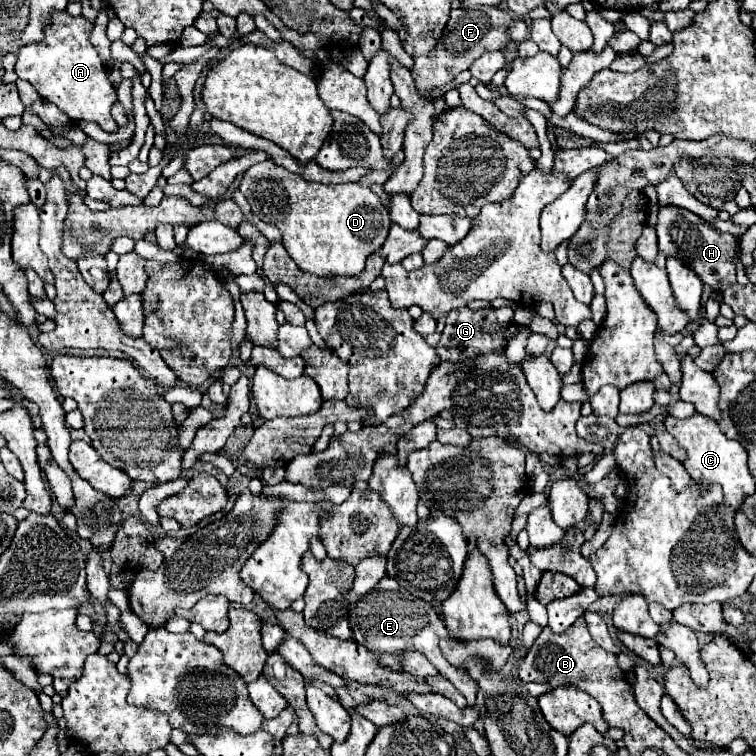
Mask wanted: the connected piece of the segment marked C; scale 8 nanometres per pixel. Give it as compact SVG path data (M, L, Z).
M693 413L687 419L675 419L667 415L663 419L663 425L667 433L671 433L679 441L679 445L689 453L689 459L683 463L689 475L703 483L719 483L725 493L725 505L737 509L741 505L741 499L745 499L745 495L751 495L755 491L755 479L747 467L745 447L737 441L727 439L715 421L703 419L701 415Z

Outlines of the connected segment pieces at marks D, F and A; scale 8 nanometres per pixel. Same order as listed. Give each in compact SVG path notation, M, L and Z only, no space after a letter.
M273 161L249 167L243 173L239 189L261 221L281 231L283 245L293 261L313 275L359 275L365 267L365 259L381 247L391 227L385 205L369 187L357 183L309 183Z
M473 5L469 9L453 9L451 19L441 35L441 43L423 57L415 59L413 67L413 79L417 85L417 91L423 95L427 89L445 85L453 81L461 71L469 69L469 65L481 57L485 51L497 51L509 45L509 35L507 35L507 25L513 21L511 13L499 7L487 7L487 5Z
M53 11L45 37L39 43L29 43L19 51L15 73L19 79L29 81L43 101L57 105L71 121L95 121L103 131L115 133L119 125L111 117L111 105L117 101L115 89L107 79L107 69L101 63L95 47L89 41L93 23L83 17L71 17L67 11Z

